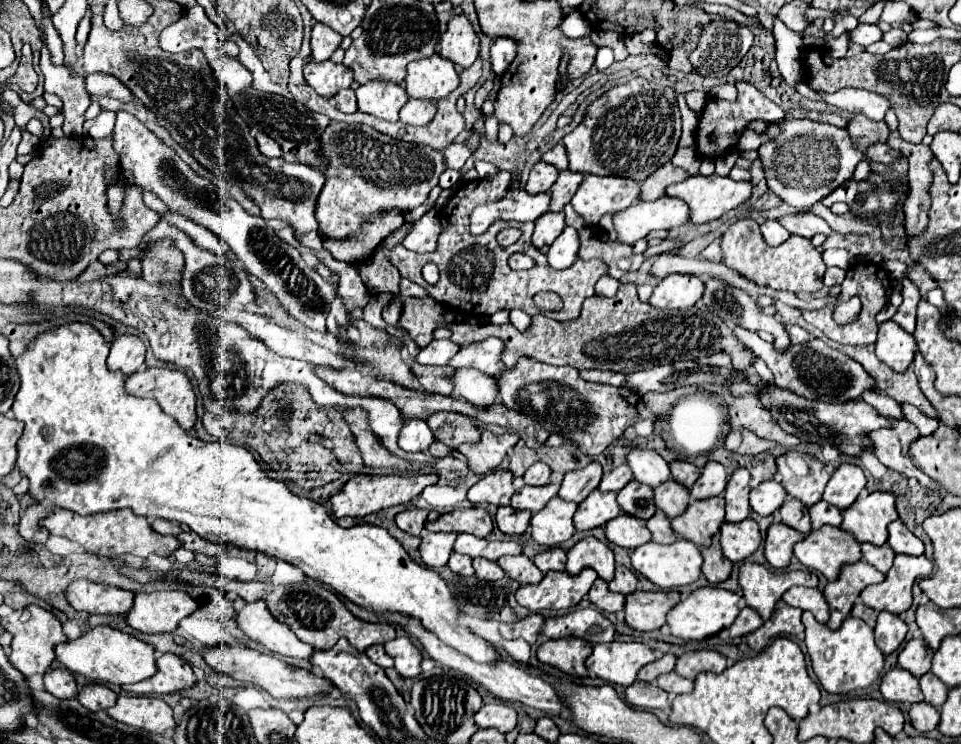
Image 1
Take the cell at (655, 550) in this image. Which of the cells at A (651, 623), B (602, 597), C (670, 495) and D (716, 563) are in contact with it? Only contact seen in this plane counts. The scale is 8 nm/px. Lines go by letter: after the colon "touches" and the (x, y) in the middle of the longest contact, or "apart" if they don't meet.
A: touches (669, 589)
B: apart
C: apart
D: touches (701, 560)

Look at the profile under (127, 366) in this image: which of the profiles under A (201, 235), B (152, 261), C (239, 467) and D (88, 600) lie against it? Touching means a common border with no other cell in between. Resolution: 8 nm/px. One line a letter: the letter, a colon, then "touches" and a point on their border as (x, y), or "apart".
A: apart
B: apart
C: touches (108, 367)
D: apart

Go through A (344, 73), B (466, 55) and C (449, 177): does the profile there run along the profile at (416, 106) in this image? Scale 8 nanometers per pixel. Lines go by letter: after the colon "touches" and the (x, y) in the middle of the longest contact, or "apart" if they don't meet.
A: apart
B: apart
C: apart

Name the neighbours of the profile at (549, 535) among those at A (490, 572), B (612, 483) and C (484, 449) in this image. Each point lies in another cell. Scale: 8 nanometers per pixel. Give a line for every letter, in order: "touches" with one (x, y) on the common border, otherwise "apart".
A: apart
B: apart
C: apart

